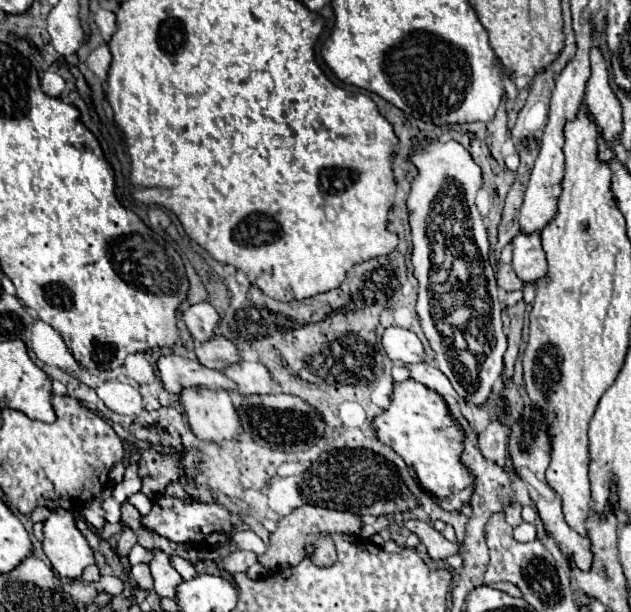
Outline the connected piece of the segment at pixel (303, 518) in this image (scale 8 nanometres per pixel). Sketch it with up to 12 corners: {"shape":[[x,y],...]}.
{"shape":[[300,506],[278,522],[260,564],[292,568],[304,546],[330,566],[337,558],[330,534],[356,534],[362,518],[320,506]]}

